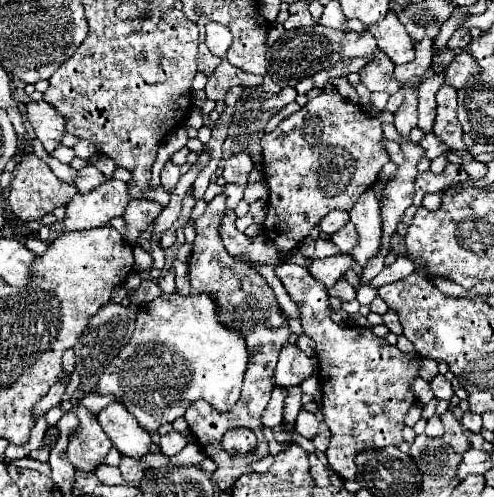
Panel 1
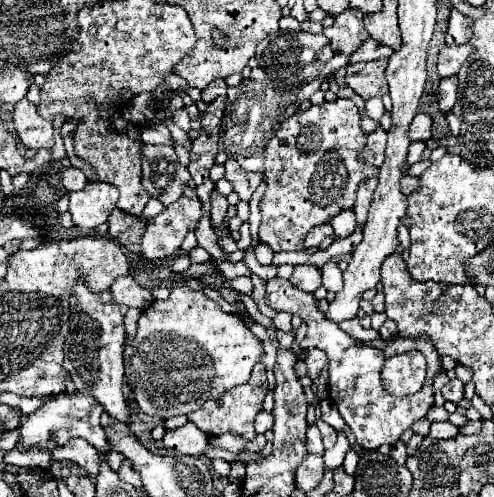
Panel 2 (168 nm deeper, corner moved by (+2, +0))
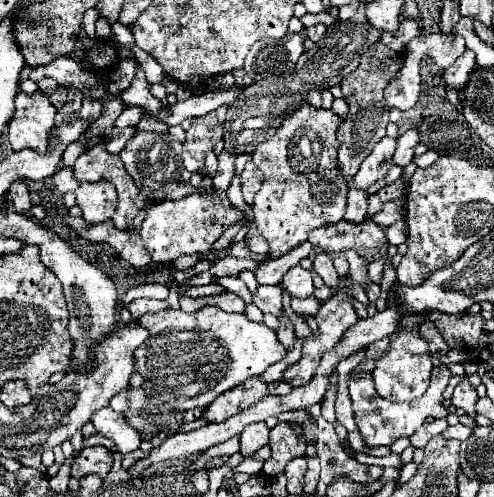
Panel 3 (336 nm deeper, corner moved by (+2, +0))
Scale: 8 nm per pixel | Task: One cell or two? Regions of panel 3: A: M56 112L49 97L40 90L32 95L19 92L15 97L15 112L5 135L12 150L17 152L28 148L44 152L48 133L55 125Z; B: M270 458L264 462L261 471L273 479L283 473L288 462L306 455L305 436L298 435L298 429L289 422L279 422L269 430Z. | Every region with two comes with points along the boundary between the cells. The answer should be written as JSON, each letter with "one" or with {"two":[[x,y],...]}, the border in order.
{"A":"one","B":"one"}

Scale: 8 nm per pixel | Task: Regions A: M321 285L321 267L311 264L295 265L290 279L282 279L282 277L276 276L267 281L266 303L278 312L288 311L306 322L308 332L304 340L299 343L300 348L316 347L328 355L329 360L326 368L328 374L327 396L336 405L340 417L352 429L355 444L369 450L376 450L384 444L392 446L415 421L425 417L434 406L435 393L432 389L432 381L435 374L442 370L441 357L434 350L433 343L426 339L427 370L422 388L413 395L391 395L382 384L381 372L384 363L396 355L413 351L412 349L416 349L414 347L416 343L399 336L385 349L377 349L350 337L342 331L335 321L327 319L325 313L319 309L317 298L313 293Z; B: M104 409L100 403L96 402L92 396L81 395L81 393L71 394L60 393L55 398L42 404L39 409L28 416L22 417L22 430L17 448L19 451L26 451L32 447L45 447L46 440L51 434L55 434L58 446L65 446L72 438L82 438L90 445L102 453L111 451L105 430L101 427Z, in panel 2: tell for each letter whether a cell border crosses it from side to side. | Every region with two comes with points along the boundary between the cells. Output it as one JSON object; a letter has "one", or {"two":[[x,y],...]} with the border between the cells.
{"A":{"two":[[289,279],[302,290],[312,293]]},"B":"one"}

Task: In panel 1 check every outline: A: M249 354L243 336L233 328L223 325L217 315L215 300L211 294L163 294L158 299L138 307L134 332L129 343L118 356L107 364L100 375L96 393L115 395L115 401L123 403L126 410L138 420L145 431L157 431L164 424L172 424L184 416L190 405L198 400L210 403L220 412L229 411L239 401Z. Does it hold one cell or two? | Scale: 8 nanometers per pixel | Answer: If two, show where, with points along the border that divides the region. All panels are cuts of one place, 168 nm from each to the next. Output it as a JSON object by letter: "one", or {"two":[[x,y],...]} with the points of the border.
{"A":"one"}

